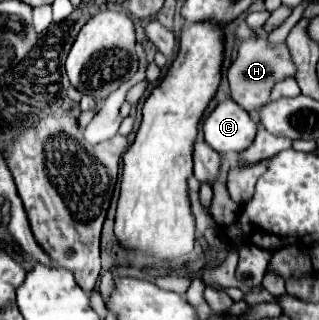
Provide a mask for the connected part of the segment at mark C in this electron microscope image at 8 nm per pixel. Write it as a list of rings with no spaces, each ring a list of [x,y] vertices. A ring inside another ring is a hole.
[[[230,98],[216,104],[216,108],[206,116],[202,128],[204,140],[222,156],[246,150],[256,136],[256,122]]]

